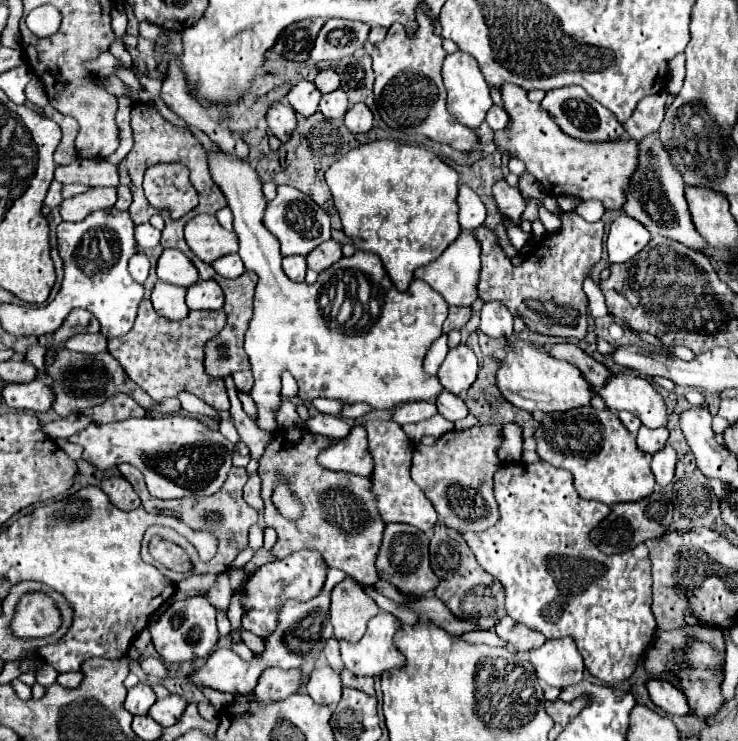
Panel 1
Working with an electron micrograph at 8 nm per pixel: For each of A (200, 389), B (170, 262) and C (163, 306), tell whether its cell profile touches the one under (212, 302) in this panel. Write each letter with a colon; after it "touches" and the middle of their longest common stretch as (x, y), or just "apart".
A: touches (206, 309)
B: touches (192, 284)
C: touches (185, 300)

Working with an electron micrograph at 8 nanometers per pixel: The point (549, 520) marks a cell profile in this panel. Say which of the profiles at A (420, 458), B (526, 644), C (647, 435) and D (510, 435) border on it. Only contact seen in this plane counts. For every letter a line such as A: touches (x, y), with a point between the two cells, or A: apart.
A: touches (496, 503)
B: touches (527, 626)
C: apart
D: touches (512, 463)

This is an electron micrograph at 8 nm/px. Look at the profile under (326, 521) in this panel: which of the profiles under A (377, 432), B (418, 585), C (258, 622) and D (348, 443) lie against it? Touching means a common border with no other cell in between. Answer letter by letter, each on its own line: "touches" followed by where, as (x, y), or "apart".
A: touches (375, 502)
B: touches (376, 553)
C: touches (303, 549)
D: touches (333, 469)

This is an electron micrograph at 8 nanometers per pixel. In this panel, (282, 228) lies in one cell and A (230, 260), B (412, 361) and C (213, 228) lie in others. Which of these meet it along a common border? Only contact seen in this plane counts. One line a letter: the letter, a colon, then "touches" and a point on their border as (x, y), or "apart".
A: apart
B: touches (270, 231)
C: apart

